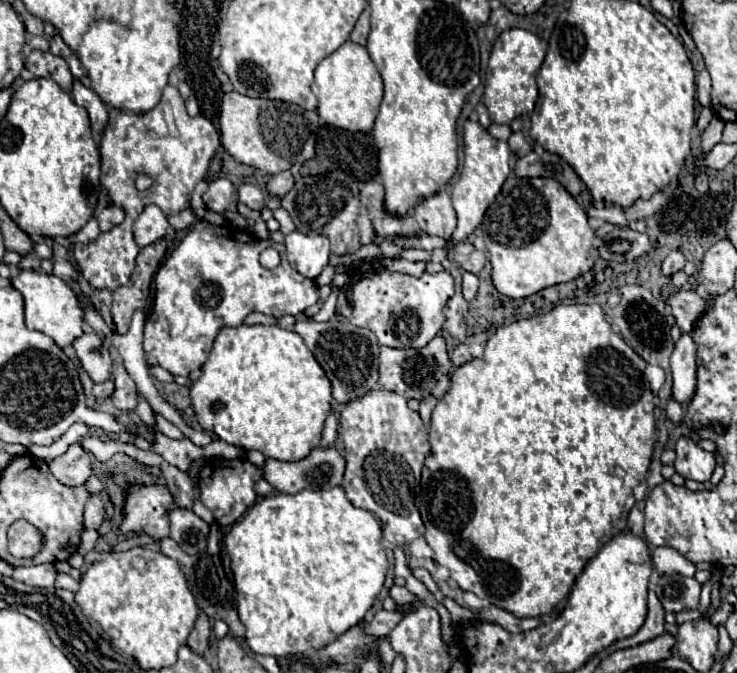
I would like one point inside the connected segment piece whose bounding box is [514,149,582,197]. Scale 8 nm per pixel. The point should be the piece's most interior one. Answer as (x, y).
(542, 164)

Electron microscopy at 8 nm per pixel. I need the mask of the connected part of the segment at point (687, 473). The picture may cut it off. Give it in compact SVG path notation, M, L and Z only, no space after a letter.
M680 437L676 441L674 469L678 475L682 475L684 479L694 479L694 481L706 483L706 481L710 481L714 467L716 467L714 453L698 447L698 443L692 437Z

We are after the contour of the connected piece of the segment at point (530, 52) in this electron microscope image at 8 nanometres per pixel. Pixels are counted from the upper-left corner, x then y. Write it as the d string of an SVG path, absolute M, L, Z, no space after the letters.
M508 29L496 39L486 71L486 89L482 97L482 103L486 105L492 123L510 125L516 117L534 111L538 99L536 73L544 61L546 49L546 41L524 29Z

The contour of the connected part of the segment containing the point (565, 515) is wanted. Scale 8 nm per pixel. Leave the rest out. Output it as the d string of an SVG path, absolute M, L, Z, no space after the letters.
M558 305L538 319L524 319L522 323L516 321L512 325L500 327L488 339L480 359L472 359L454 371L450 377L452 385L448 393L432 411L432 451L426 457L422 471L420 515L426 525L424 539L434 551L434 561L450 569L450 577L460 585L460 589L476 593L478 597L512 613L514 617L546 615L568 597L586 561L596 555L596 551L610 539L610 535L626 529L628 513L636 503L632 489L638 481L644 479L654 449L654 393L650 391L644 369L644 359L636 355L618 333L612 331L600 305Z

